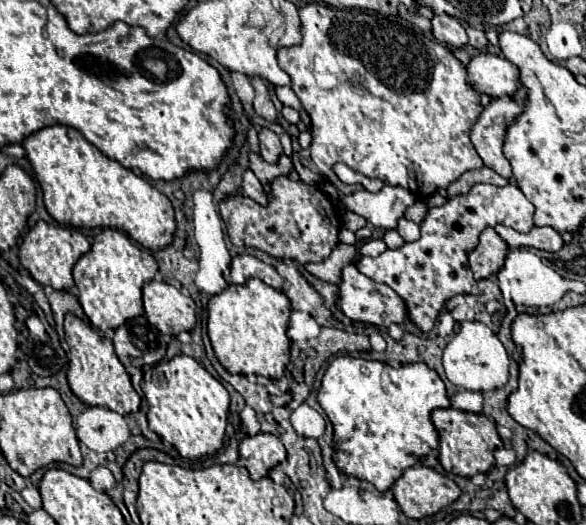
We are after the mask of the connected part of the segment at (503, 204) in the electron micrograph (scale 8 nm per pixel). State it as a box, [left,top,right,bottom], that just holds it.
[356,184,534,332]

